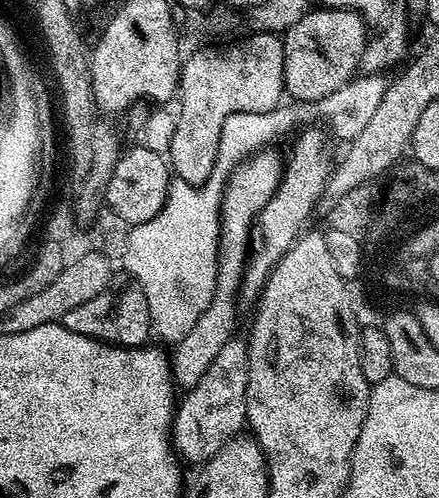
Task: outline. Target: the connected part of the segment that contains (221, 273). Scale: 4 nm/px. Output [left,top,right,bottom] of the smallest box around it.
[169,148,283,392]

